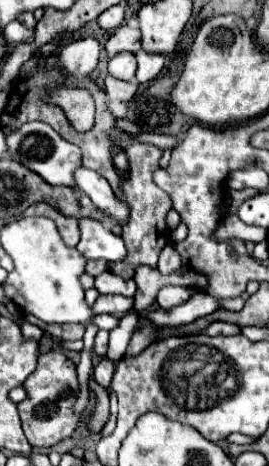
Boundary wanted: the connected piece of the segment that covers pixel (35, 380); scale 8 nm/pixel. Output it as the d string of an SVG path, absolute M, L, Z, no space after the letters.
M46 351L38 355L36 371L28 375L28 379L22 383L26 389L26 399L18 403L18 413L22 419L22 429L26 439L32 443L32 447L52 447L60 443L62 439L72 437L80 421L88 415L76 413L74 405L80 397L80 383L76 373L76 363L68 359L60 351Z

